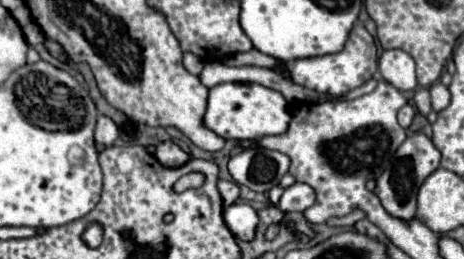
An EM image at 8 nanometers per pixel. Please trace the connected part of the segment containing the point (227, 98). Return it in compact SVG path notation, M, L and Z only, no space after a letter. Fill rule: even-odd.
M222 83L210 89L204 125L224 139L258 141L266 135L286 133L290 119L292 115L288 111L288 103L278 91L258 83Z

